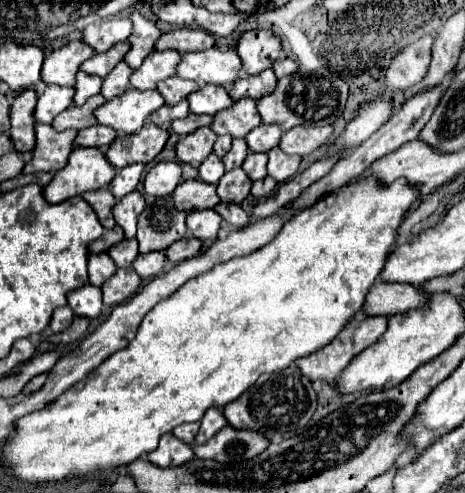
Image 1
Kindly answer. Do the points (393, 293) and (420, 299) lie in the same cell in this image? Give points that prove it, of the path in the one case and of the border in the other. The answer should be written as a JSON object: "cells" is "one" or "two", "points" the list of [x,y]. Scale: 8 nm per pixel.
{"cells":"one","points":[[416,298]]}

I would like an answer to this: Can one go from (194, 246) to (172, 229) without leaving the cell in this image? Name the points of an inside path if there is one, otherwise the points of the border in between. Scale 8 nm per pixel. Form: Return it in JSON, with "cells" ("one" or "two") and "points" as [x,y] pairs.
{"cells":"two","points":[[165,252],[169,247],[171,247],[172,244],[175,244],[178,240],[184,239],[185,237],[187,237],[188,234]]}

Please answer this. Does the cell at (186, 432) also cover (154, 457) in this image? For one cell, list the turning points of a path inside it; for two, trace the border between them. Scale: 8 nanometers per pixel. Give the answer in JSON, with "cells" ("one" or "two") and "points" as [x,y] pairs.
{"cells":"two","points":[[173,432],[178,438],[180,438],[180,440],[183,440],[185,443],[193,445]]}

